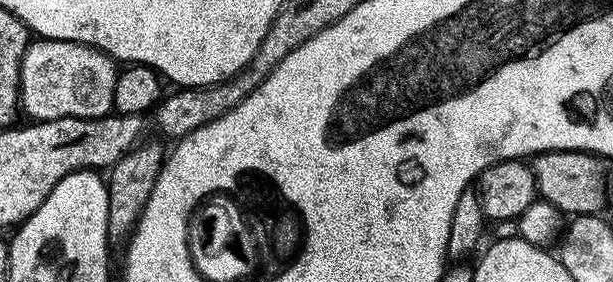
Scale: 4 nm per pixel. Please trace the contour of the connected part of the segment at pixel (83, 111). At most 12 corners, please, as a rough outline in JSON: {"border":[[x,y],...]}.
{"border":[[38,38],[22,57],[21,113],[104,118],[115,59]]}

